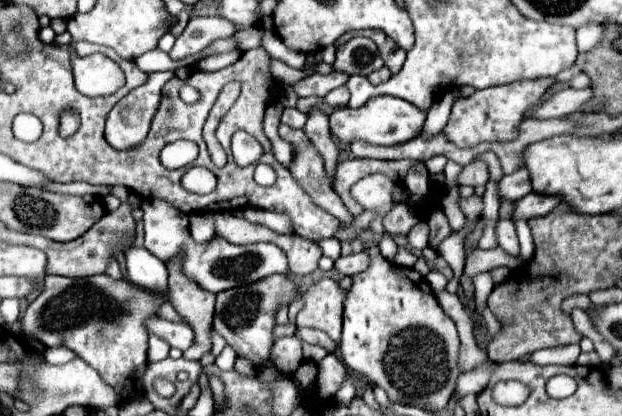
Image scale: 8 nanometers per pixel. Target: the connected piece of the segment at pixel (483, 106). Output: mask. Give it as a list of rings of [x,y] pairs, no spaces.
[[[538,78],[538,80],[520,80],[508,86],[492,86],[484,90],[476,90],[468,98],[460,98],[452,106],[452,114],[444,128],[444,134],[456,146],[474,146],[488,140],[512,140],[518,134],[518,124],[524,118],[524,112],[540,100],[546,88],[552,86],[552,78]]]

